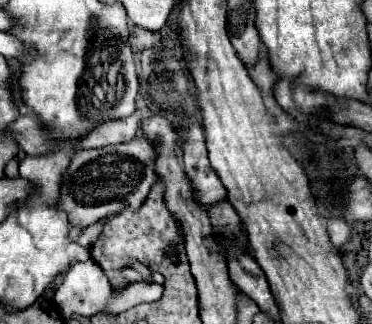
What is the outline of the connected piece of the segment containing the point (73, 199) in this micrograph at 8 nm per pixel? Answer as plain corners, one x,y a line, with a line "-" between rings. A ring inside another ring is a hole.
136,136
134,140
118,146
78,150
72,156
68,170
64,172
58,208
68,214
72,226
88,228
102,218
122,212
126,206
140,208
154,182
158,182
158,176
154,176
154,144
150,144
146,136
-
68,176
70,176
70,192
68,192

